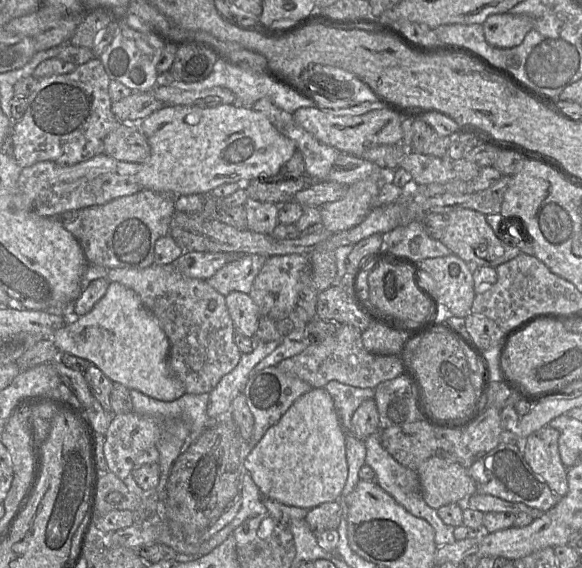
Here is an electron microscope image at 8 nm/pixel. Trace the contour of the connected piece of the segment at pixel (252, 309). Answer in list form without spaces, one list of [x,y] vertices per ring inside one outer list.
[[[234,291],[227,294],[225,304],[234,329],[253,338],[258,328],[260,312],[253,299],[246,293]]]

